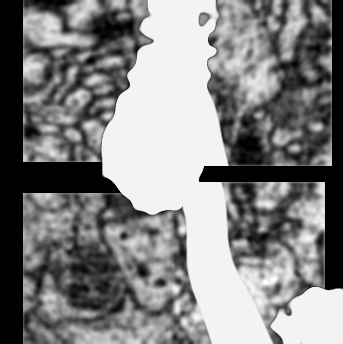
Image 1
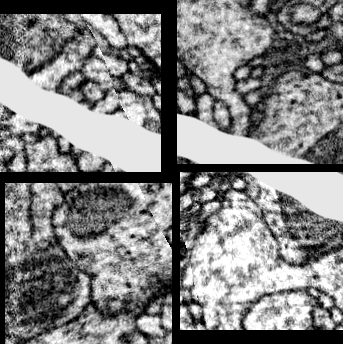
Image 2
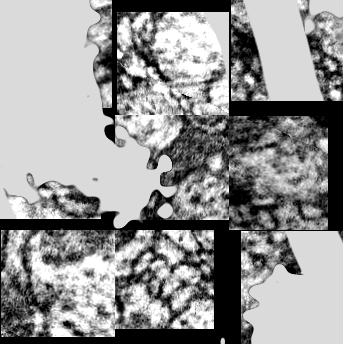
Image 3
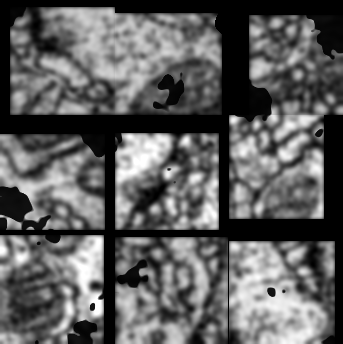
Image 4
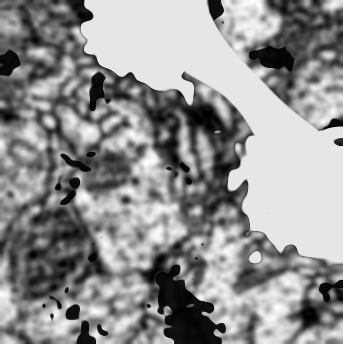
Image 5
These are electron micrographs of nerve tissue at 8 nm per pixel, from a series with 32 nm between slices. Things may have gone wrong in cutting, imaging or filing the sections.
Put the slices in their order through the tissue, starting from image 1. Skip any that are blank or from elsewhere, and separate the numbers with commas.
1, 5, 3, 2, 4

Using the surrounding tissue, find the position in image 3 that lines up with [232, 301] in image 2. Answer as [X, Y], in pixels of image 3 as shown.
[201, 75]

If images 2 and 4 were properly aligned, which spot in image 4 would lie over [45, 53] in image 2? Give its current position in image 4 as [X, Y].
[18, 107]

